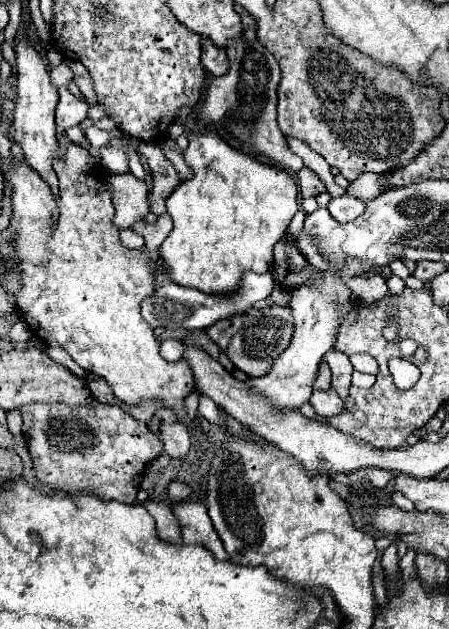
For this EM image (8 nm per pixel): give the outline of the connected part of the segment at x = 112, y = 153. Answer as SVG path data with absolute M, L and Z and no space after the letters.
M102 147L102 165L112 173L126 173L128 171L128 157L124 151L114 147Z

